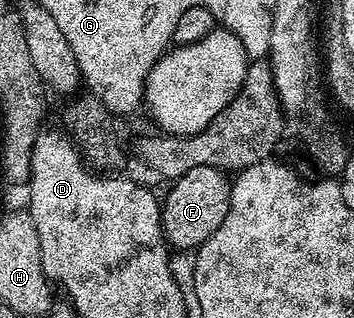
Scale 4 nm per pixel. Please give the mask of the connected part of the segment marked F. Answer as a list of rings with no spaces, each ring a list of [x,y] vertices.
[[[194,166],[194,170],[171,181],[169,188],[172,189],[162,196],[160,205],[160,226],[164,230],[165,241],[176,250],[201,248],[206,242],[206,238],[210,238],[210,234],[214,234],[214,230],[218,230],[218,226],[222,226],[222,218],[226,218],[226,210],[230,210],[232,180],[229,173],[214,166]]]

